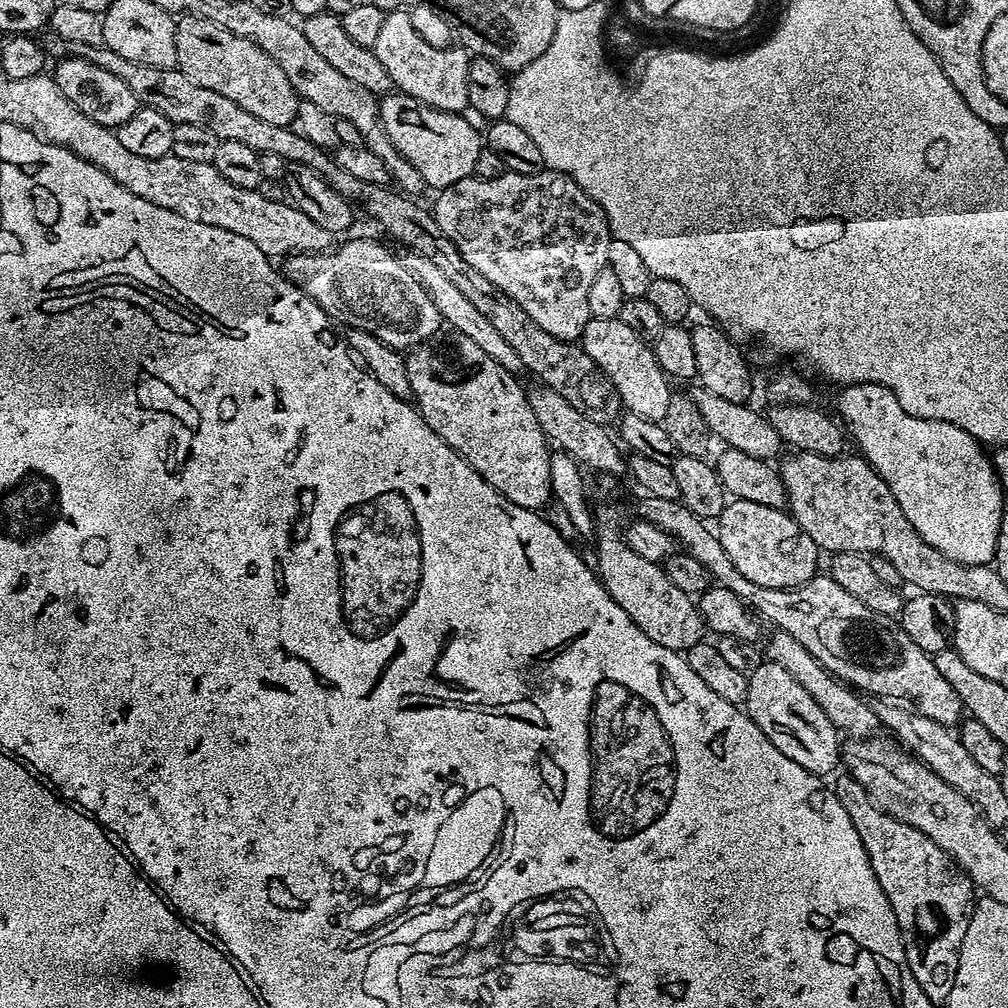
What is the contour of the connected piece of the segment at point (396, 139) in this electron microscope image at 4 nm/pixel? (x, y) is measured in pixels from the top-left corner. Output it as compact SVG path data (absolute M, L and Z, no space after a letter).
M399 90L385 95L380 100L380 121L390 142L394 142L394 146L403 154L406 162L410 162L410 166L414 166L414 170L422 174L425 185L433 190L454 186L454 182L462 182L462 178L475 173L478 154L482 147L482 132L481 129L479 132L466 117L467 115L459 112L443 112L432 108L429 104L418 102L413 96L405 96Z

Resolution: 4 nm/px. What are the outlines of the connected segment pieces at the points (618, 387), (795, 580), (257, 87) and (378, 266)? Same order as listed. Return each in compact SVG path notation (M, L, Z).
M592 318L586 322L578 344L613 384L621 405L631 415L664 421L674 388L671 388L670 377L658 366L649 341L638 338L619 318Z
M729 499L718 517L718 535L722 550L730 554L737 573L752 586L797 588L817 575L816 543L798 526L798 522L783 508L762 506L758 502Z
M184 14L176 20L176 67L182 74L186 74L186 78L190 78L190 82L198 82L198 86L206 86L209 90L215 90L217 94L238 102L242 110L255 114L265 122L274 122L274 126L295 125L301 99L294 86L290 86L290 78L286 78L282 66L278 66L278 62L274 62L274 58L270 58L266 50L238 34L230 34L230 30L218 26L218 22L210 18Z
M348 240L338 248L289 255L283 261L282 271L328 317L345 320L349 329L368 331L386 346L411 349L414 342L404 333L404 328L418 327L420 316L437 315L434 302L411 267L376 240Z

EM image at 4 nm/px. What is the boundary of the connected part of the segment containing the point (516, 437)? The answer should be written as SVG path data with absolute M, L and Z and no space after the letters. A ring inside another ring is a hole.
M460 336L457 341L454 363L428 346L418 346L407 353L407 378L416 407L430 428L508 501L523 509L543 509L543 504L553 499L550 441L542 426L538 426L534 410L530 410L525 387L521 387L513 373L483 353L470 338Z

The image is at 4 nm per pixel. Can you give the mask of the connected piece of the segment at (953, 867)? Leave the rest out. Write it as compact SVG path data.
M844 774L834 784L834 791L842 806L846 806L846 814L850 814L862 846L866 846L870 866L888 900L974 900L972 879L938 842L930 842L922 830L882 811L851 775Z

